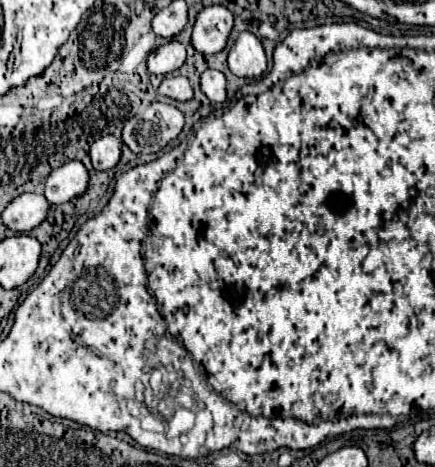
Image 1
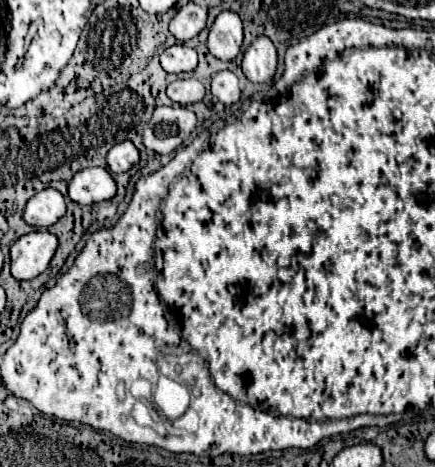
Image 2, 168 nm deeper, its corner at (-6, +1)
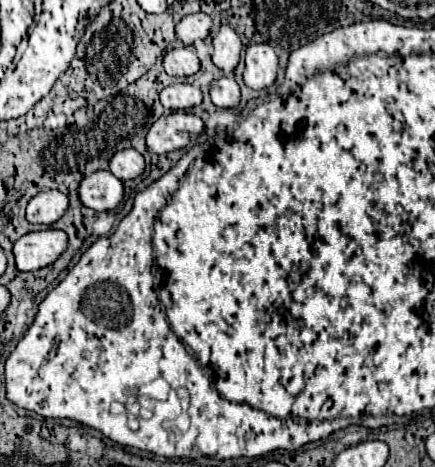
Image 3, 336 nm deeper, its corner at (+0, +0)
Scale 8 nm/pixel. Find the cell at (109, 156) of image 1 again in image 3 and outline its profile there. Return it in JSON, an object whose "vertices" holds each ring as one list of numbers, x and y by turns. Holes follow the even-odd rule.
{"vertices":[[127,148,111,158,109,170,119,180,133,180,145,172,145,158,135,148]]}

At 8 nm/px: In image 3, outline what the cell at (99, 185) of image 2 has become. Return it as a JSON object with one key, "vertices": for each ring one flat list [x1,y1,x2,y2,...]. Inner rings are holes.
{"vertices":[[99,170,83,178,83,182,79,184,81,202,95,212,115,210,123,196,125,196,123,182,115,178,109,170]]}

